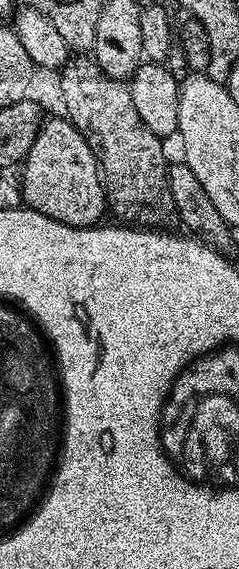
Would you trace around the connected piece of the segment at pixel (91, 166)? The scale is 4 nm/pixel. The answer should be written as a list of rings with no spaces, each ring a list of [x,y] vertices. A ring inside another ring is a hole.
[[[46,118],[42,122],[34,144],[31,145],[30,152],[27,153],[23,162],[25,172],[21,177],[19,176],[21,197],[24,206],[29,211],[45,215],[54,223],[62,223],[72,227],[91,227],[100,224],[102,222],[101,214],[106,214],[107,211],[105,184],[101,181],[101,168],[98,167],[95,153],[91,149],[91,145],[87,145],[80,129],[69,122],[68,118],[60,118]]]

